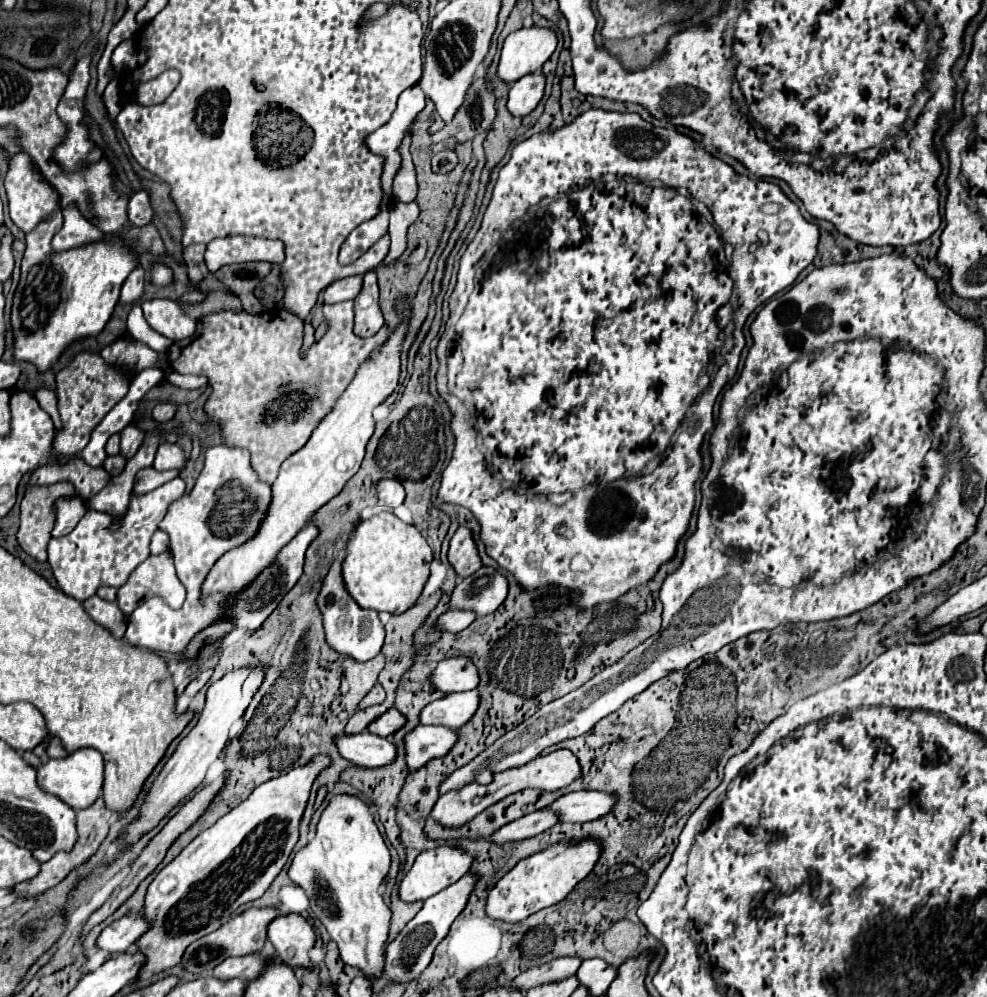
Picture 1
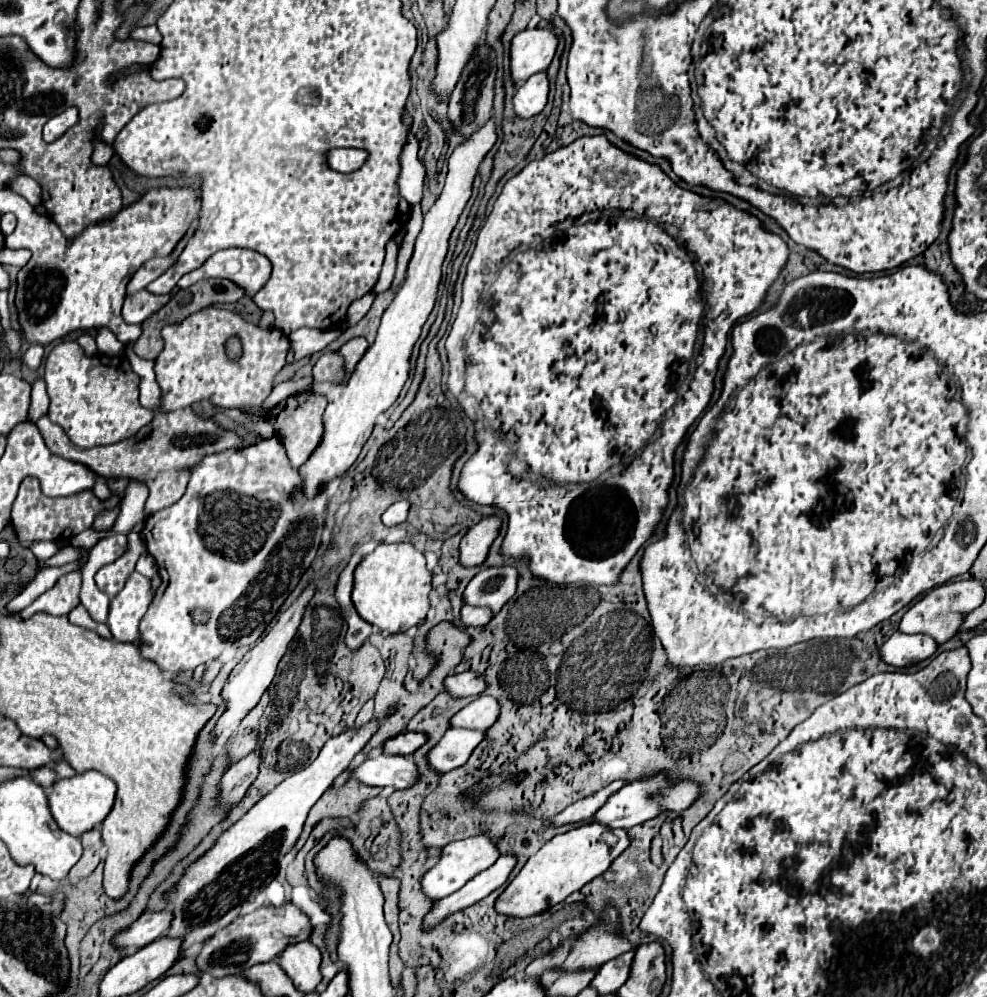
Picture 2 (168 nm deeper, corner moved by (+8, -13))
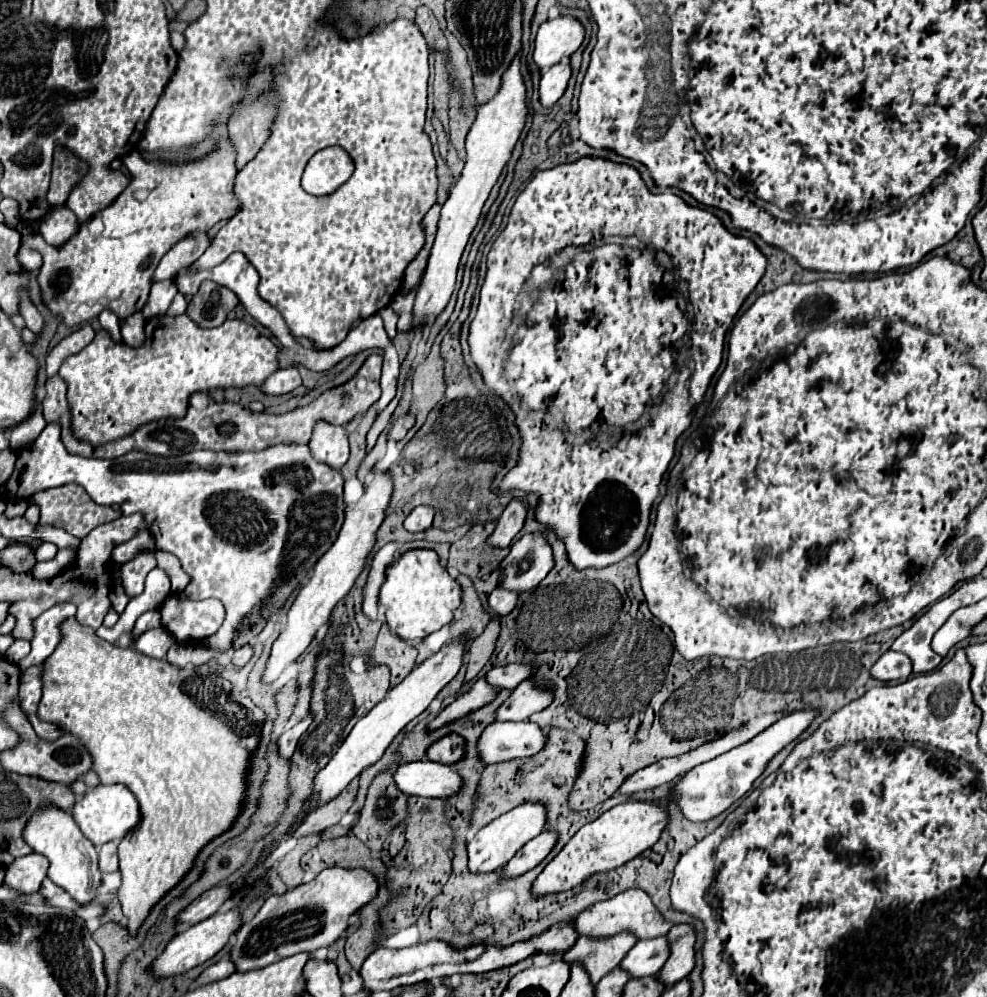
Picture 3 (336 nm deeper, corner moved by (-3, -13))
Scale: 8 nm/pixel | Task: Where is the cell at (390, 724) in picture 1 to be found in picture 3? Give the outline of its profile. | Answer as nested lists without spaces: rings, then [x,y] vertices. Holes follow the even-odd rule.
[[[449,733],[435,741],[427,749],[427,759],[429,761],[439,761],[451,765],[453,761],[459,761],[463,757],[463,739],[457,733]]]

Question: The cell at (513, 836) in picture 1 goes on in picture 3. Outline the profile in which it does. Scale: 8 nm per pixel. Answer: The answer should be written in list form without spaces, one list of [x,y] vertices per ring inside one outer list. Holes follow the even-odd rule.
[[[785,713],[761,715],[761,717],[753,719],[751,723],[747,723],[747,725],[743,725],[743,727],[739,727],[739,729],[727,733],[725,737],[721,737],[721,739],[717,739],[717,741],[711,741],[711,743],[705,743],[705,745],[701,745],[701,747],[697,747],[697,749],[693,749],[693,751],[689,751],[689,753],[685,753],[685,755],[681,755],[681,757],[661,759],[661,761],[657,761],[657,763],[653,763],[653,765],[649,765],[649,767],[645,767],[645,769],[639,769],[639,771],[635,771],[631,777],[625,779],[625,783],[617,789],[617,793],[621,793],[621,795],[629,795],[629,793],[637,793],[637,791],[655,789],[655,787],[659,787],[659,785],[665,785],[665,783],[669,783],[669,781],[681,777],[683,773],[687,773],[689,769],[693,769],[693,767],[697,767],[697,765],[701,765],[701,763],[705,763],[705,761],[711,761],[711,759],[715,759],[717,755],[721,755],[721,753],[725,753],[725,751],[731,751],[733,747],[737,747],[737,745],[741,745],[741,743],[749,741],[751,737],[755,737],[757,733],[761,733],[763,729],[767,729],[771,723],[775,723],[777,719],[781,719],[783,715],[785,715]]]

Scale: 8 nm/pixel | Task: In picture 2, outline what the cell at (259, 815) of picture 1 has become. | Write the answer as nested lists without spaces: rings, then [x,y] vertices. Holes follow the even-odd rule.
[[[370,719],[362,727],[352,727],[332,737],[320,751],[314,763],[282,781],[272,793],[262,797],[236,825],[232,825],[216,845],[188,867],[184,879],[170,893],[174,921],[166,935],[184,937],[184,949],[194,943],[204,943],[216,931],[232,923],[246,901],[254,901],[264,885],[268,885],[280,867],[288,847],[294,845],[302,833],[312,805],[334,783],[334,779],[346,771],[352,759],[366,747],[372,735],[380,729],[380,719]]]

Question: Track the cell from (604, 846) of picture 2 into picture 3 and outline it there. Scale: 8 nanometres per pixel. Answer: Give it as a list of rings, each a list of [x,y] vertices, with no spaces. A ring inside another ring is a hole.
[[[629,801],[605,811],[599,819],[583,825],[569,839],[569,843],[547,863],[547,867],[533,881],[531,895],[535,899],[541,899],[545,895],[563,893],[579,887],[595,873],[607,873],[625,865],[627,861],[641,855],[645,849],[655,845],[665,825],[667,825],[667,811],[657,809],[657,805],[653,803]]]

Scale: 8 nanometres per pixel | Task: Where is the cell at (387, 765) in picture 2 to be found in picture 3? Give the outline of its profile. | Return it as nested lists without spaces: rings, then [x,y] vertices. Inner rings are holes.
[[[409,761],[397,765],[393,773],[395,785],[405,795],[417,797],[449,797],[461,787],[461,777],[443,763],[435,761]]]

